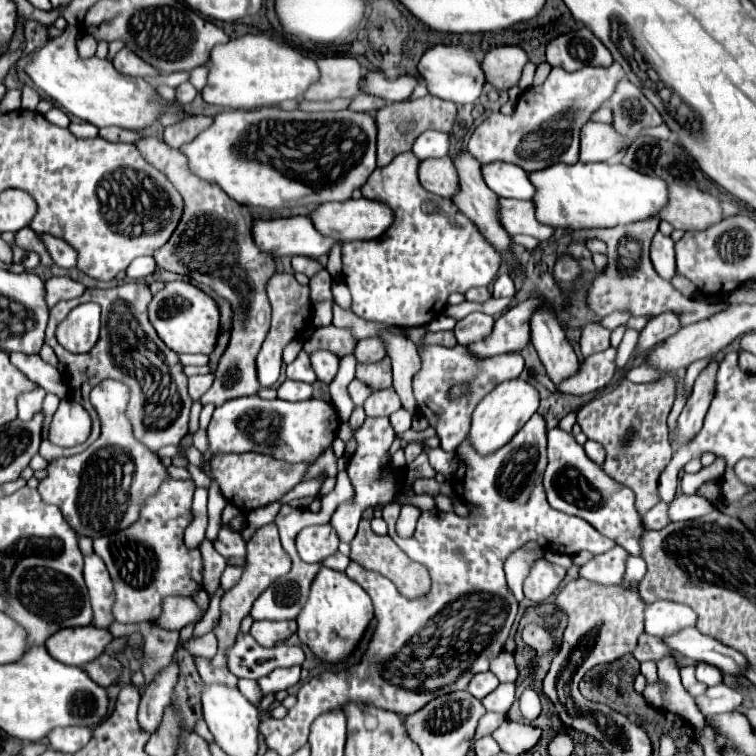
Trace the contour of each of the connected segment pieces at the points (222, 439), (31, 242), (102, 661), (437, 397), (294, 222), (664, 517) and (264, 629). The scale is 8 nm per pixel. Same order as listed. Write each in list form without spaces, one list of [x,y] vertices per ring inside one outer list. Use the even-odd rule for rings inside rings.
[[[259,395],[253,397],[239,397],[239,399],[231,399],[225,405],[217,407],[211,423],[209,423],[209,451],[205,453],[205,473],[211,477],[209,471],[209,457],[215,451],[225,451],[225,453],[247,453],[247,451],[255,451],[255,453],[263,453],[263,455],[271,455],[275,459],[283,459],[287,463],[315,463],[333,443],[333,439],[337,437],[339,431],[339,415],[337,409],[333,407],[333,403],[323,401],[323,399],[309,399],[309,401],[299,401],[299,403],[289,403],[289,401],[281,401],[281,399],[273,399],[273,401],[265,401]]]
[[[25,227],[25,229],[21,229],[21,231],[15,233],[15,245],[21,247],[21,249],[27,249],[27,251],[35,251],[35,253],[39,253],[39,255],[41,255],[41,261],[43,261],[45,267],[49,267],[49,265],[53,263],[51,257],[49,257],[49,253],[45,251],[43,243],[37,239],[37,233],[35,233],[33,229],[29,229],[29,227]]]
[[[101,655],[99,659],[93,659],[91,663],[85,665],[85,673],[101,687],[109,687],[111,683],[119,681],[119,675],[121,675],[121,663],[115,659],[115,657],[109,657],[109,655]]]
[[[429,345],[425,349],[419,349],[419,355],[423,365],[421,365],[421,371],[413,377],[413,395],[417,401],[417,413],[425,417],[431,427],[435,427],[443,451],[455,451],[457,445],[467,437],[471,427],[471,415],[477,403],[497,383],[519,377],[525,367],[523,357],[519,353],[505,353],[489,359],[479,359],[463,345],[455,345],[453,349]],[[455,385],[469,387],[469,391],[457,399],[451,399],[449,393]]]
[[[295,215],[295,217],[287,217],[287,219],[269,219],[269,221],[253,219],[251,229],[253,229],[253,241],[259,247],[259,251],[271,253],[271,255],[277,255],[277,257],[307,255],[307,257],[319,259],[321,255],[329,255],[329,251],[335,243],[335,239],[319,235],[319,231],[315,231],[311,219],[303,217],[303,215]]]
[[[657,503],[651,511],[647,511],[645,515],[643,515],[643,519],[645,519],[645,527],[647,529],[661,529],[661,527],[665,527],[671,519],[669,519],[669,515],[667,515],[667,509],[669,509],[669,503]]]
[[[255,621],[251,625],[249,635],[253,635],[253,639],[259,645],[273,647],[273,643],[289,639],[289,635],[293,635],[295,631],[297,631],[295,621]]]

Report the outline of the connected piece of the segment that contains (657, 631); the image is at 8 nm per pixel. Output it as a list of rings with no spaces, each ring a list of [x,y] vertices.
[[[657,601],[645,605],[645,631],[649,635],[667,637],[685,627],[693,627],[695,621],[697,613],[687,605],[669,603],[669,601]]]

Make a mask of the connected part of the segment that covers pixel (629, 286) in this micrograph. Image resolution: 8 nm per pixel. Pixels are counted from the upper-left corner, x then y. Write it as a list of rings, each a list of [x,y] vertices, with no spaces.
[[[649,217],[643,221],[627,223],[627,225],[615,225],[609,229],[591,229],[591,235],[597,239],[603,239],[609,247],[607,257],[609,265],[603,273],[597,275],[593,285],[589,287],[589,305],[595,311],[595,315],[601,319],[615,309],[625,309],[631,311],[635,317],[637,315],[659,315],[665,311],[677,311],[681,315],[681,323],[697,323],[701,319],[707,319],[723,309],[727,309],[727,303],[705,303],[705,301],[695,301],[685,295],[681,295],[669,281],[661,279],[657,271],[651,265],[649,259],[649,245],[653,235],[657,233],[659,227],[659,217]]]

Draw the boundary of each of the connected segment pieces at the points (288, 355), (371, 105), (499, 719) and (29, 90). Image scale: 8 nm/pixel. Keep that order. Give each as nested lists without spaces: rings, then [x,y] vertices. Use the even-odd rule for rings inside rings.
[[[301,339],[291,341],[291,343],[289,343],[283,350],[283,363],[291,363],[291,361],[299,355],[299,351],[301,351],[301,349],[303,349],[303,341],[301,341]]]
[[[357,95],[351,103],[353,111],[367,111],[367,113],[375,113],[377,109],[381,109],[385,105],[385,99],[377,99],[373,95]]]
[[[485,713],[481,723],[477,725],[477,731],[473,735],[473,739],[479,739],[479,737],[485,737],[485,735],[491,735],[501,723],[505,721],[505,715],[503,713]]]
[[[25,85],[25,87],[23,87],[23,103],[21,103],[21,109],[35,111],[35,107],[37,107],[39,101],[41,101],[41,95],[39,95],[33,87]]]

